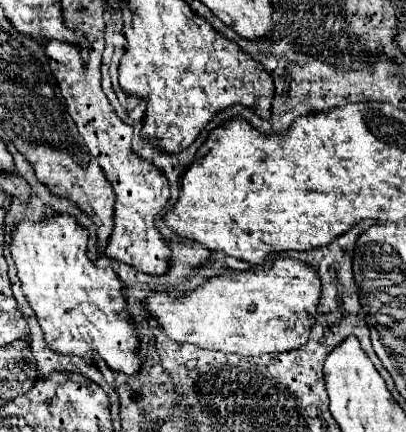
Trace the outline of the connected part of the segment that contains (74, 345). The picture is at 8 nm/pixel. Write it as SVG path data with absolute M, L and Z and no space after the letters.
M53 215L51 219L47 217L43 223L21 221L13 233L11 255L17 267L17 277L21 281L23 293L37 315L43 339L51 351L59 355L81 357L91 365L103 361L111 371L119 371L125 375L141 373L143 369L143 363L139 359L141 337L135 329L135 319L127 311L123 283L119 281L113 269L99 269L87 257L87 231L77 225L75 217Z

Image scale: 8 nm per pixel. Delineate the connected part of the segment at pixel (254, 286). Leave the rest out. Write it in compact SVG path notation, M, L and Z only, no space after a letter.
M279 259L273 269L227 271L221 277L209 279L183 299L161 293L151 295L143 305L173 341L257 357L265 353L287 353L305 345L317 321L319 297L321 279L317 277L317 269L297 259Z

